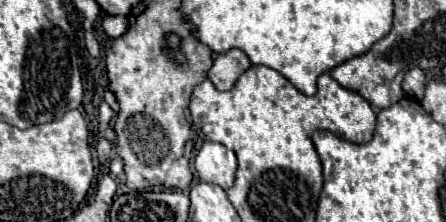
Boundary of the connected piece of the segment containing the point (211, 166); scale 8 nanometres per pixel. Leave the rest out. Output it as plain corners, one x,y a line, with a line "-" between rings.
203,141
199,153
195,155
195,169
201,181
229,189
235,181
237,157
221,143

